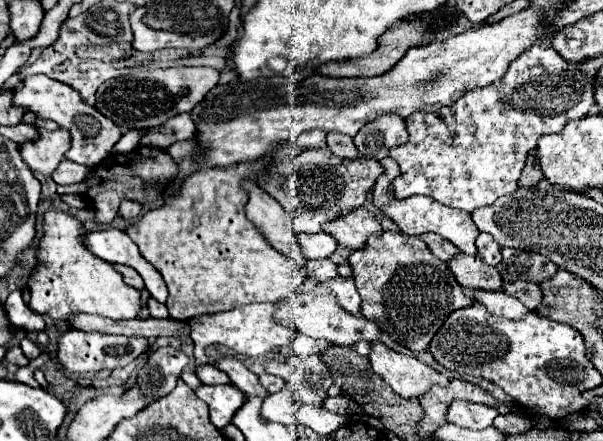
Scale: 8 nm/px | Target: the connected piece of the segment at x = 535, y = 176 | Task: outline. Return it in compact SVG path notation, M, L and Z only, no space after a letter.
M531 150L531 152L529 152L529 158L527 158L527 164L525 164L525 168L523 168L523 174L521 174L521 178L519 178L519 180L521 180L519 184L523 184L523 186L535 186L541 178L543 178L543 172L541 172L541 168L539 168L537 152Z

